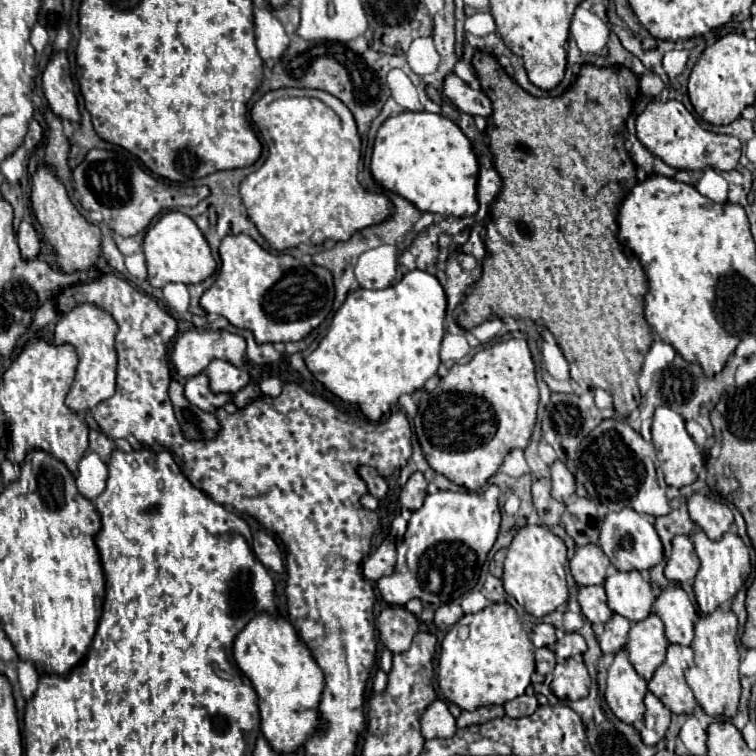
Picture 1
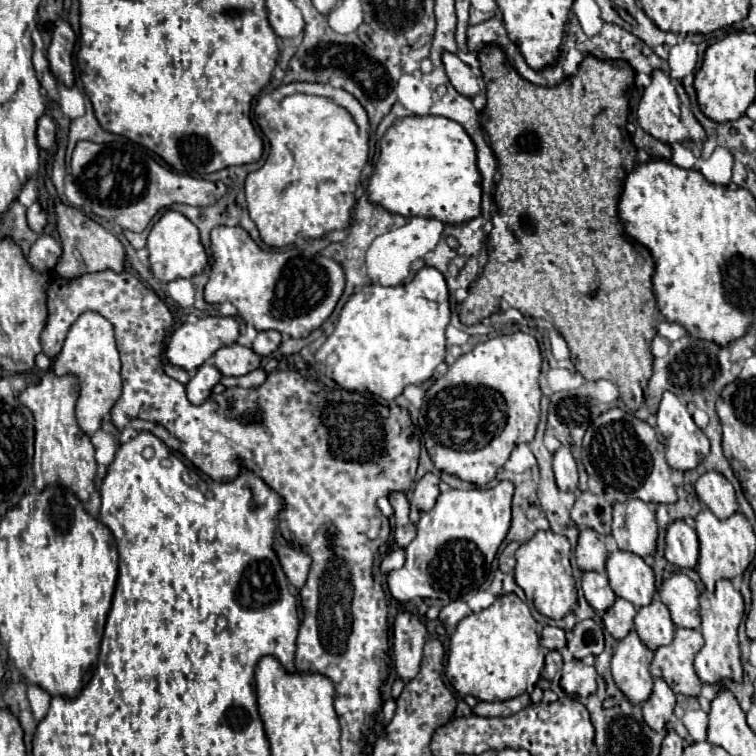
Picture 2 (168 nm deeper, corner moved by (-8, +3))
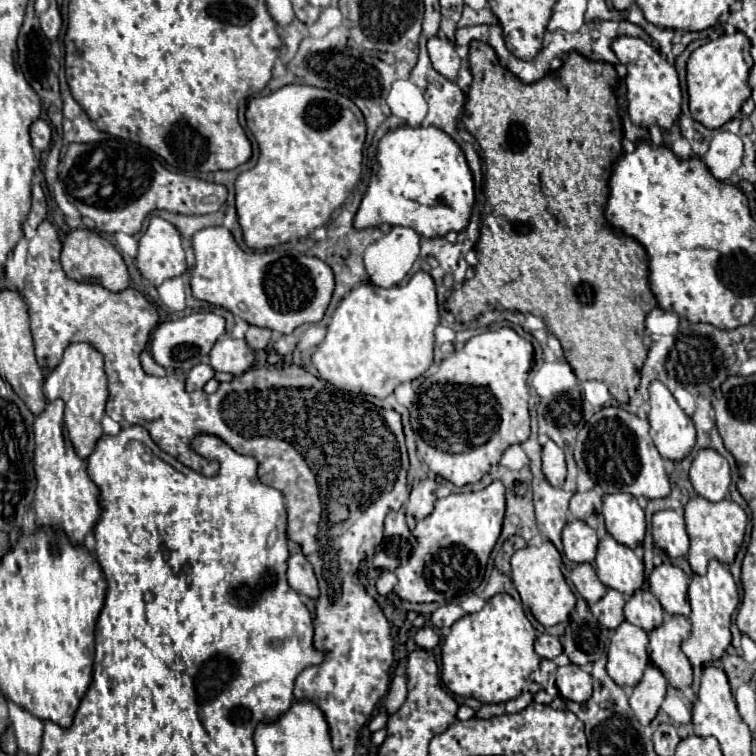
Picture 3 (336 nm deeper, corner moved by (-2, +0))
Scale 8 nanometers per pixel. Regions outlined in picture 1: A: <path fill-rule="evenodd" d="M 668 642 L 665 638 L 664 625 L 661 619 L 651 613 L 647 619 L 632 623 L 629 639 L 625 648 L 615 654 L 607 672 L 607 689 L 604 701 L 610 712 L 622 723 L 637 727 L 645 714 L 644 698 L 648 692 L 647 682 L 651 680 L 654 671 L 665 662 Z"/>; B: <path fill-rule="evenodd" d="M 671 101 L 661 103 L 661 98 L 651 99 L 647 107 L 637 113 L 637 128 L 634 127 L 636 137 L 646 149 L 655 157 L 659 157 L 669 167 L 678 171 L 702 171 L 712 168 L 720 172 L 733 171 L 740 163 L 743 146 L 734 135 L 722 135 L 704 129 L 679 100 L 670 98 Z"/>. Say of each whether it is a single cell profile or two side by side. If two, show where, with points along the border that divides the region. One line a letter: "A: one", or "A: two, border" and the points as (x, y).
A: two, border (624, 648), (634, 670), (646, 682)
B: one

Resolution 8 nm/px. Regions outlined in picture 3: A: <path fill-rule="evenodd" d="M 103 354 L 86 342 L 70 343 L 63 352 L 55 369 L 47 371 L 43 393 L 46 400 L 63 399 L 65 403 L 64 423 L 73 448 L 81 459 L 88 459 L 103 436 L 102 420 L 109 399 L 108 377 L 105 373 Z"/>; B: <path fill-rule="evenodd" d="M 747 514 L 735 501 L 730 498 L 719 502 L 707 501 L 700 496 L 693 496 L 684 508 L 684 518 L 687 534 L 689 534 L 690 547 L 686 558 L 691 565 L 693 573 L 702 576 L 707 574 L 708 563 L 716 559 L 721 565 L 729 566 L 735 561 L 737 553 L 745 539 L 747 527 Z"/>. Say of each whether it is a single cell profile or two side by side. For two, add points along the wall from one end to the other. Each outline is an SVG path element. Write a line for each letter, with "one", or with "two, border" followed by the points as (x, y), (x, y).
A: one
B: one

